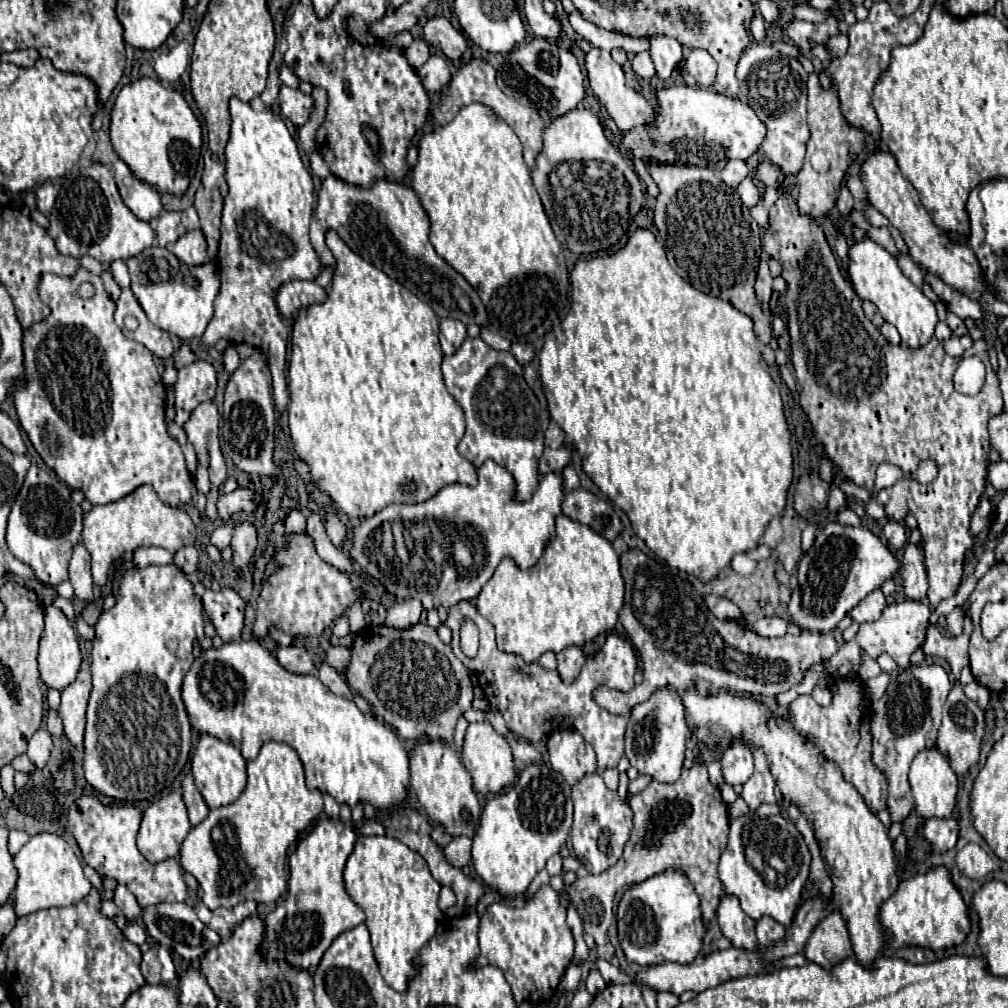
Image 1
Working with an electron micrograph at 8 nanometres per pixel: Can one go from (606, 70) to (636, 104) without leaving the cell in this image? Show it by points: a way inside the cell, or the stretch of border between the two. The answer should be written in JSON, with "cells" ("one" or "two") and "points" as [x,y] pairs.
{"cells":"one","points":[[632,104]]}

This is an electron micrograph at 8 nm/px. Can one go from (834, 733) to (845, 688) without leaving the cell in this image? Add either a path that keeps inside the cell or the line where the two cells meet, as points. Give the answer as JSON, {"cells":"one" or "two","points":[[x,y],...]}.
{"cells":"one","points":[[838,711]]}

